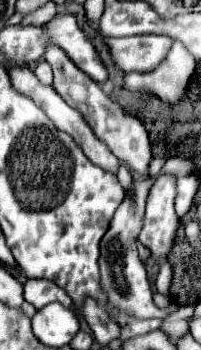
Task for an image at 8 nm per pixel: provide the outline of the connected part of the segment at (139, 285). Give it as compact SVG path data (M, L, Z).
M133 175L133 185L129 193L125 195L123 203L115 211L109 231L101 239L101 279L103 279L103 289L109 293L107 297L111 299L111 305L119 307L121 311L131 311L137 317L151 319L151 317L167 317L169 314L176 312L179 306L171 303L169 307L160 309L155 307L151 296L151 287L149 287L149 278L146 268L137 255L137 237L143 227L143 215L145 215L145 203L149 197L149 189L155 183L159 175Z

